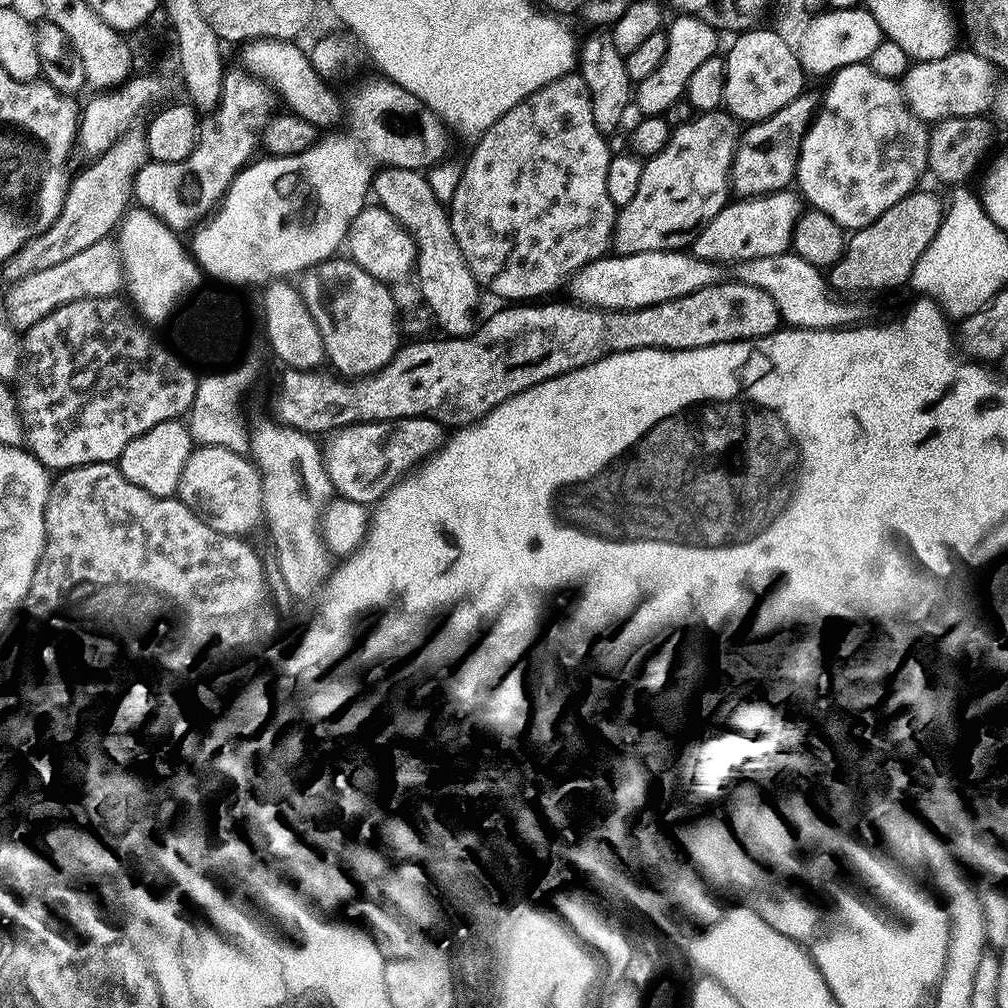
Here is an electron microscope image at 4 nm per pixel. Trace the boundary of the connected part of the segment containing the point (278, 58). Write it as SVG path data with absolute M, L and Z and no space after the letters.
M278 39L247 41L241 47L238 62L245 72L272 88L287 111L298 114L318 130L337 127L344 118L343 101L326 86L327 81L312 66L307 51L298 45L295 41Z

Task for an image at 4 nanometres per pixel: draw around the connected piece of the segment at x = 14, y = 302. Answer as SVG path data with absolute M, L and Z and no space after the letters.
M108 238L91 243L90 246L54 266L43 267L31 272L25 278L13 281L4 296L2 304L7 318L17 333L24 333L33 328L48 313L59 305L88 297L108 297L117 295L123 287L121 260L115 243Z

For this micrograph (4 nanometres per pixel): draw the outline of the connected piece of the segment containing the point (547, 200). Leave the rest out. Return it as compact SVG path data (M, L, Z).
M573 70L510 106L473 143L476 145L460 177L459 172L455 177L446 207L458 250L462 250L470 274L485 293L493 292L504 302L532 302L547 297L552 294L547 292L559 284L561 287L582 266L609 251L618 208L606 194L606 170L613 153L608 152L604 140L605 133L594 128L590 90L586 90L579 71Z

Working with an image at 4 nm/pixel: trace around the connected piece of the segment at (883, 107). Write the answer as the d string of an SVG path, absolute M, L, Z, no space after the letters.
M866 62L840 68L828 82L824 98L821 97L817 113L801 140L794 180L801 197L809 201L815 211L833 218L844 231L853 232L876 221L890 206L913 191L916 176L908 170L908 162L914 118L899 85L874 74Z

